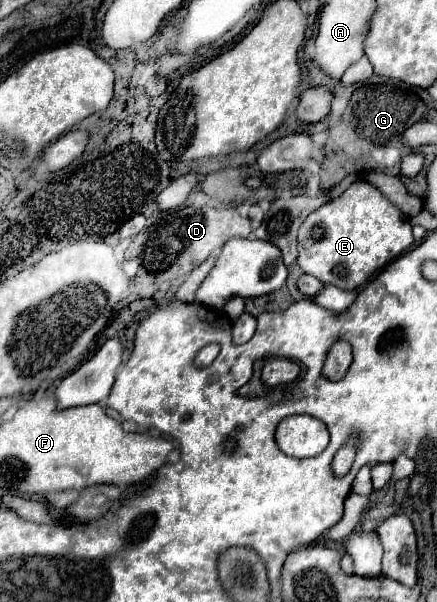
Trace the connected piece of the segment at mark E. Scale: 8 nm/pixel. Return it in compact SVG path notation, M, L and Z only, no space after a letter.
M356 182L342 196L326 202L322 208L312 212L308 220L300 226L298 264L306 274L316 276L324 284L332 284L342 290L360 290L378 270L386 268L412 244L414 244L414 238L412 238L412 226L408 218L388 198L384 198L376 186L368 182Z

